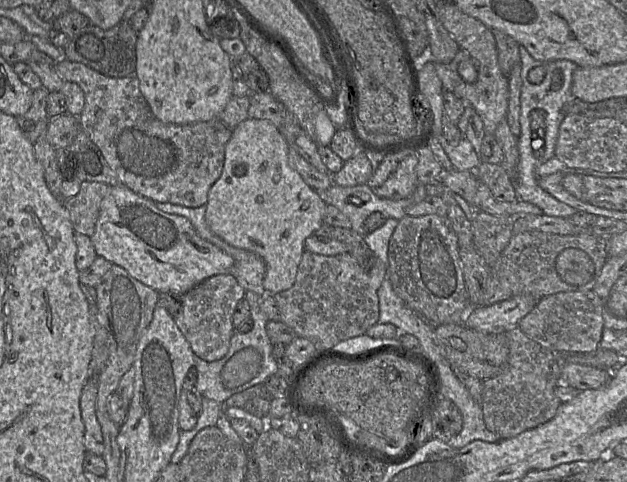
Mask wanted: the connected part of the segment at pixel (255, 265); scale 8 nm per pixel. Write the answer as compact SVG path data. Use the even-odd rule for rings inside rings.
M229 244L225 246L224 252L234 259L234 266L229 274L235 277L245 291L253 291L259 295L266 292L263 288L266 265L260 256Z

